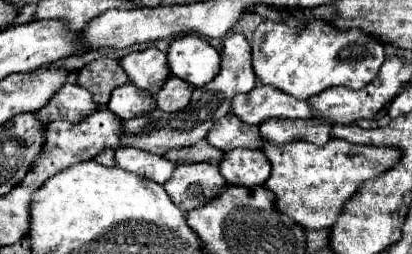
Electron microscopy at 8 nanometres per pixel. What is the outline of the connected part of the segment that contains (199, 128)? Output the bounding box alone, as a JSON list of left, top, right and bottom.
[121,32,255,154]

